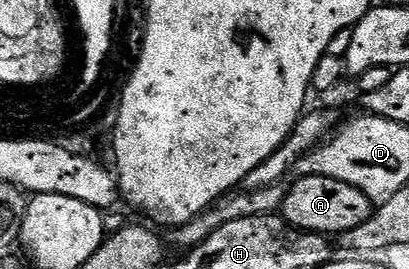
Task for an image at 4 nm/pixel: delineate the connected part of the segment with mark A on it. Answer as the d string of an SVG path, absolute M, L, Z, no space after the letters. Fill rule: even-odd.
M308 175L297 180L298 184L287 190L280 204L281 218L291 228L302 231L315 231L318 235L345 236L346 232L369 223L372 204L366 194L344 181L336 181L323 175Z

